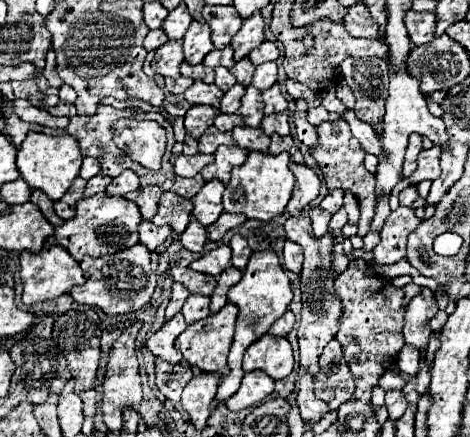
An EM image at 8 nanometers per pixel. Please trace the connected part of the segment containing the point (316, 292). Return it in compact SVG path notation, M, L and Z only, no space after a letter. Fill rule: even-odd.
M303 211L301 215L297 217L291 217L287 215L287 223L285 223L285 233L287 233L287 239L299 243L303 247L303 253L305 253L305 261L303 261L303 271L301 271L301 303L303 303L303 309L301 309L301 321L299 321L299 329L297 329L297 339L299 339L299 361L301 361L301 367L299 367L299 375L303 375L305 371L309 371L311 375L317 375L319 371L319 355L321 351L325 349L325 345L329 343L329 339L335 337L337 333L337 323L339 323L339 317L341 317L341 301L337 299L335 295L335 279L337 279L337 273L333 271L333 233L331 237L313 237L311 233L311 219L309 215Z

